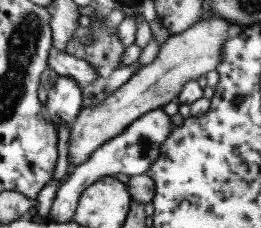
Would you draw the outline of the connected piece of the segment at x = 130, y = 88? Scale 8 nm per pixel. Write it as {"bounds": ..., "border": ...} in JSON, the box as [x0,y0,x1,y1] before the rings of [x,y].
{"bounds":[67,17,239,166],"border":[[[210,17],[194,23],[178,34],[170,34],[159,46],[156,57],[149,64],[140,67],[126,83],[112,91],[102,102],[78,111],[76,118],[69,125],[67,162],[74,166],[82,164],[96,148],[120,134],[134,120],[176,99],[182,85],[188,80],[197,80],[200,76],[206,76],[206,72],[216,70],[224,40],[239,30],[236,24]]]}

